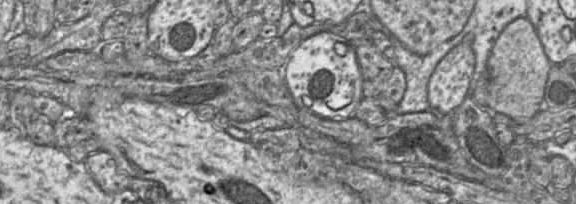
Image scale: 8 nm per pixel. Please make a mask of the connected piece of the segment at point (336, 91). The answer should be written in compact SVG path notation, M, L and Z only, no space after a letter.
M322 31L317 34L314 34L302 41L291 53L289 59L287 60L284 67L284 78L286 86L293 98L293 101L298 109L304 109L305 106L308 108L308 111L312 112L315 115L318 115L323 118L331 118L331 119L347 119L353 116L353 112L357 108L358 104L363 99L362 95L362 74L359 67L359 63L357 61L356 53L349 43L349 41L344 40L338 35L335 35L332 32Z

